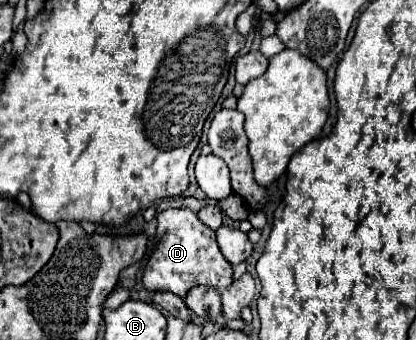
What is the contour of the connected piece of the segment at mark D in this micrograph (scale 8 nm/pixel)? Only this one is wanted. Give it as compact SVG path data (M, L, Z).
M165 209L157 215L157 249L143 271L143 285L149 291L169 291L185 297L191 287L207 285L227 289L233 281L233 267L221 255L215 231L205 227L191 209Z

